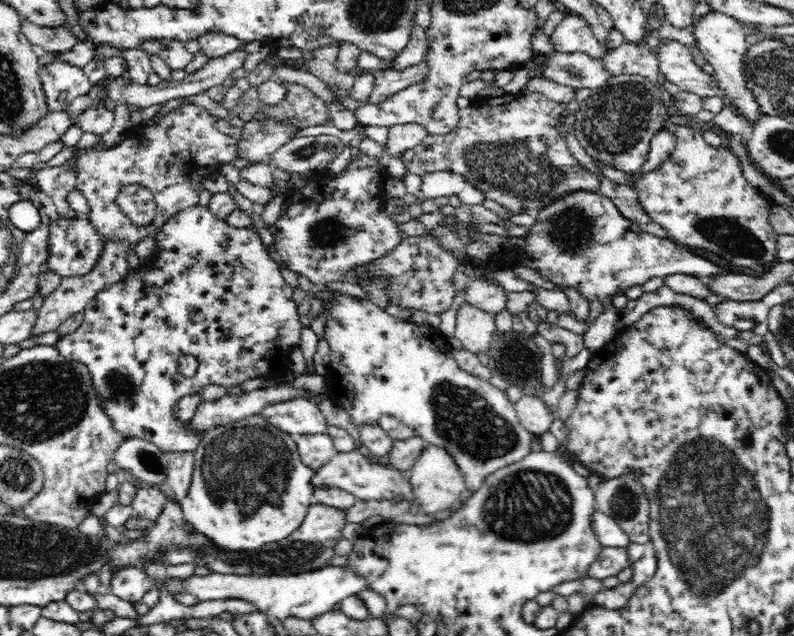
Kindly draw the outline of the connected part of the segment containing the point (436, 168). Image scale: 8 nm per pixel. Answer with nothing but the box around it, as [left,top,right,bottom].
[400,90,600,216]

